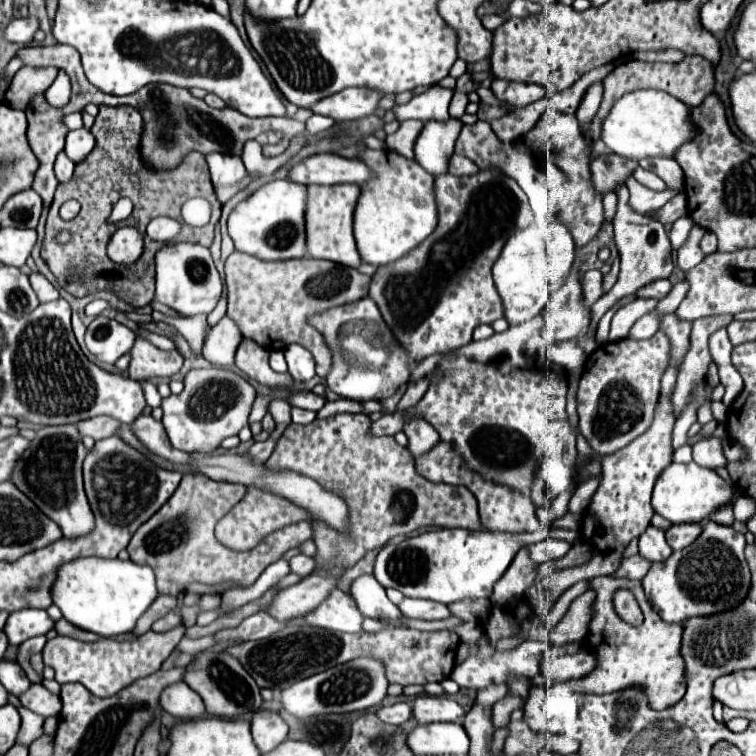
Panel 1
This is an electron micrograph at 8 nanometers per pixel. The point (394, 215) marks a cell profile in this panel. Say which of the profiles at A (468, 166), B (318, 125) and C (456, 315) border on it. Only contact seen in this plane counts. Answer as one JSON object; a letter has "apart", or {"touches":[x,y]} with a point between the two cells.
{"A":"apart","B":"apart","C":{"touches":[427,236]}}

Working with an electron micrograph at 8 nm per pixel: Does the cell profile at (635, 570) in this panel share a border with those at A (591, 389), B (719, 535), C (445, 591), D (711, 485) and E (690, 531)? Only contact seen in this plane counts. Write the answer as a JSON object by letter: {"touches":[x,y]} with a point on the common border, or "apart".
{"A":"apart","B":{"touches":[646,571]},"C":"apart","D":"apart","E":"apart"}

